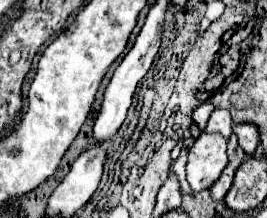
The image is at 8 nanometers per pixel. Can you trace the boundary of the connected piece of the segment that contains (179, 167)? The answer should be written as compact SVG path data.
M182 147L178 159L171 166L171 171L173 171L177 175L182 187L182 192L188 195L193 195L193 191L190 189L186 181L186 164L187 164L188 151L189 149Z

